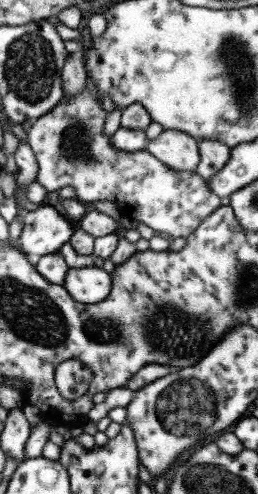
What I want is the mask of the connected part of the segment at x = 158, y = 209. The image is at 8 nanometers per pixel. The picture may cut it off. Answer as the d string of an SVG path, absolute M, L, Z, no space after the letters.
M87 84L77 96L63 96L49 114L37 118L27 130L27 144L39 164L37 182L47 192L75 188L75 196L81 204L109 200L121 214L129 216L133 224L143 224L167 240L189 238L193 230L219 208L219 196L209 190L197 172L173 170L145 148L135 152L113 148L105 134L107 112L99 102L99 96Z

